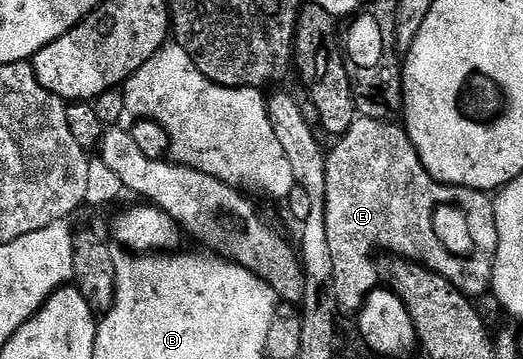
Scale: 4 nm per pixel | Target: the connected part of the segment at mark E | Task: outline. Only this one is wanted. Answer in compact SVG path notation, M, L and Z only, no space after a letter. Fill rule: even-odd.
M362 116L360 118L354 119L353 125L348 128L347 131L345 131L345 135L340 137L336 141L337 144L332 149L331 147L328 149L325 161L327 162L327 194L325 195L325 222L326 222L326 228L327 228L327 246L330 247L331 252L331 266L333 267L333 295L336 299L338 309L342 313L345 312L353 312L352 314L360 313L362 304L365 303L366 296L369 295L370 292L373 291L374 288L378 287L379 284L379 272L378 269L375 267L373 268L373 264L371 261L369 261L369 251L372 250L372 248L382 248L383 251L389 252L385 254L392 254L394 257L397 258L404 258L407 260L412 260L415 264L422 264L424 268L429 268L433 272L438 272L443 278L447 278L458 288L460 292L464 292L466 296L470 298L478 298L477 296L481 296L484 294L484 292L488 293L490 291L491 285L493 283L493 263L495 262L495 254L497 253L497 243L499 242L499 234L497 233L497 227L495 226L495 214L493 213L493 200L490 199L488 195L484 192L476 192L474 188L454 188L451 184L440 184L440 182L437 181L433 175L431 175L427 169L423 166L423 162L419 158L419 154L415 150L415 146L411 142L411 138L409 137L409 133L405 131L404 127L400 123L397 122L379 122L378 120L372 120L371 118L367 118L366 116ZM440 204L453 204L453 208L457 212L462 212L463 215L465 215L465 232L469 236L457 236L454 238L454 240L440 240L439 237L436 236L435 233L433 233L433 215L437 212L437 207L440 206Z

